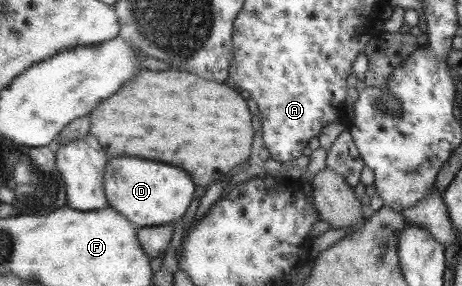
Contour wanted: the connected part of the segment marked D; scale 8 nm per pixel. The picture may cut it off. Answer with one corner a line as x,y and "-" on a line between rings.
139,157
110,158
105,187
110,207
125,214
139,229
179,222
197,193
197,185
183,169

